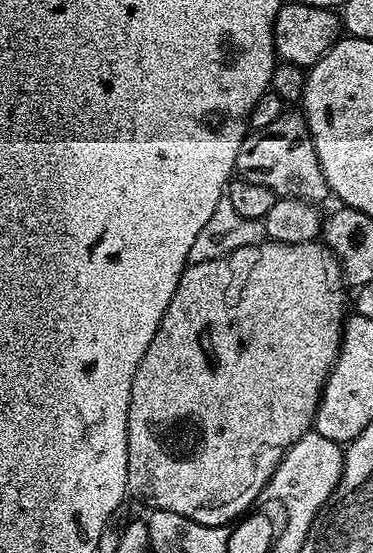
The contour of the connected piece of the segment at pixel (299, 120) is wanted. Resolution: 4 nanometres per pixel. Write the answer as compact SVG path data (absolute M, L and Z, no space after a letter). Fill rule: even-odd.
M285 110L276 120L269 122L269 126L248 131L241 142L241 150L237 150L235 172L238 179L265 186L277 198L288 196L319 206L329 196L307 119L299 110Z

